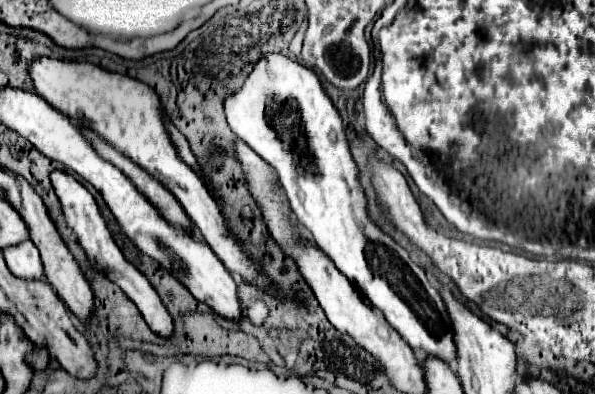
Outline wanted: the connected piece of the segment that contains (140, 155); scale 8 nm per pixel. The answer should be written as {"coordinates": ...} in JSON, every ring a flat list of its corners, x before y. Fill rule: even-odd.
{"coordinates":[[51,57,33,61,29,65,29,73,37,95,41,95,51,107,67,115,77,127,81,127,83,123,83,127,97,133,97,137,113,145,133,163,143,167,151,177,155,177,165,189,169,189,185,209,187,217,199,229,207,245,213,249,213,253,229,269,229,273,241,275,247,283,253,283,259,289,265,289,265,285,269,285,269,279,261,275,257,265,249,261,249,257,245,257,237,241,233,241,233,237,227,233,225,219,221,217,215,199,209,195,199,175,185,161,181,161,177,147,169,139,169,131,165,127,161,99,149,85,127,75,109,73,93,63,59,61]]}

